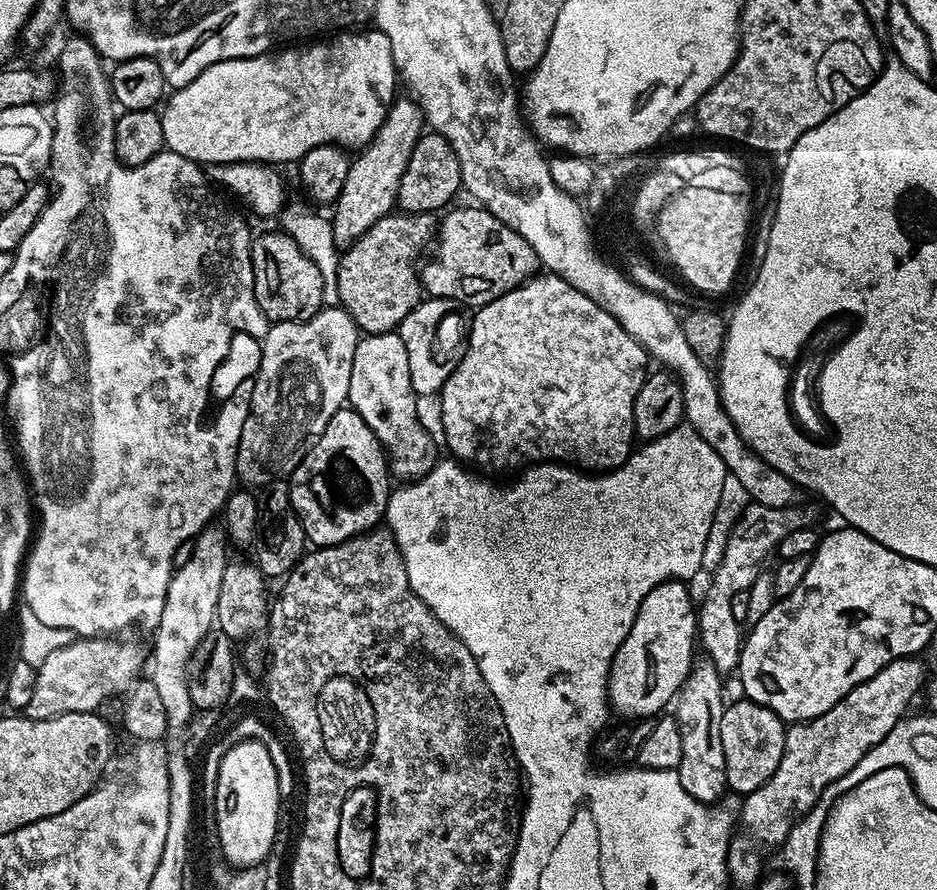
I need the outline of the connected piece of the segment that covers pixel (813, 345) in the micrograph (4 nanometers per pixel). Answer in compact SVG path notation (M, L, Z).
M836 308L836 312L828 312L828 316L820 316L820 320L816 320L816 324L812 324L812 328L804 332L804 340L800 340L800 344L796 344L794 348L796 358L804 362L804 374L812 374L812 384L822 404L820 406L784 406L784 412L788 412L788 424L792 424L792 432L796 432L796 436L800 436L804 444L812 444L812 448L836 448L836 444L840 444L840 428L836 428L836 420L832 420L832 416L828 416L828 408L824 408L824 372L828 372L828 364L832 364L832 360L842 358L842 352L838 352L838 346L828 338L830 328L844 326L848 340L852 340L852 336L860 334L860 327L863 324L864 316L854 314L854 310Z

